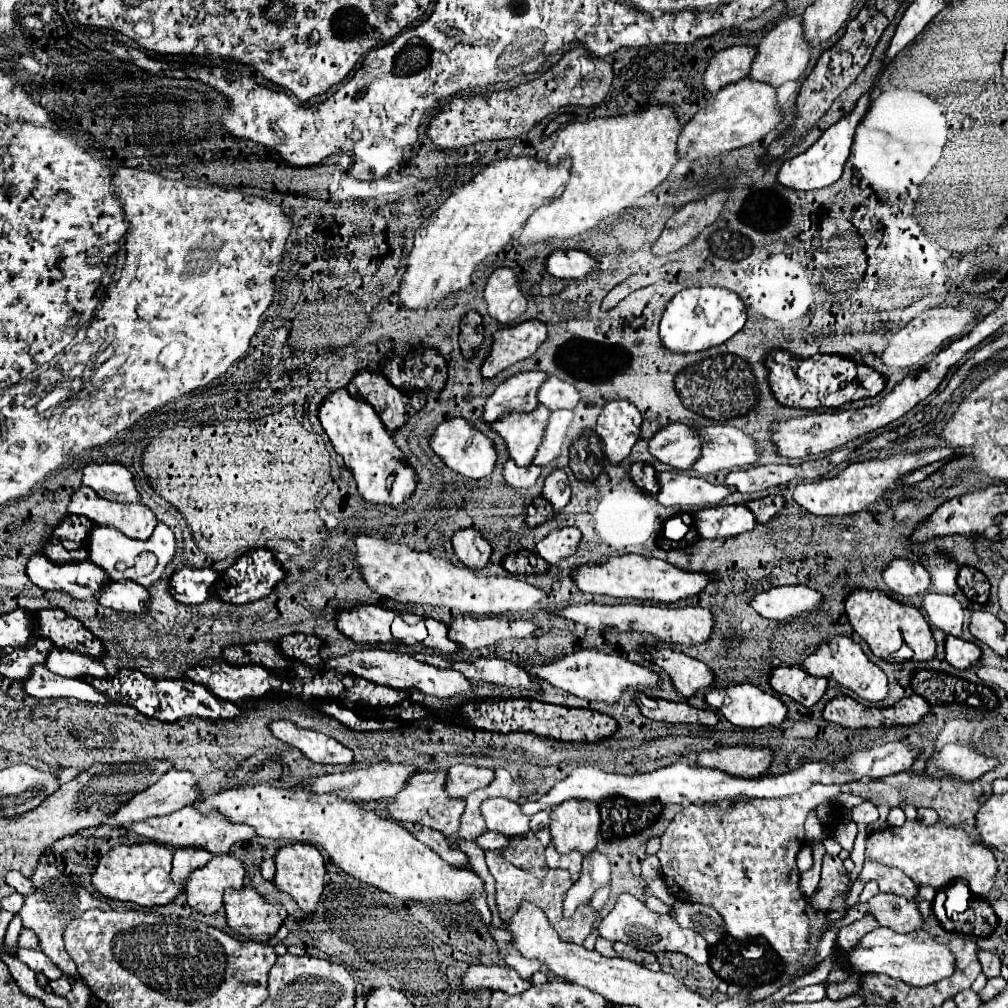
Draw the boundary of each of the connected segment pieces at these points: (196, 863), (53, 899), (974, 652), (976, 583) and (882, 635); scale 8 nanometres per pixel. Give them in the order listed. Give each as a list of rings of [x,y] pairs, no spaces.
[[[175,849],[173,869],[171,869],[173,883],[181,883],[185,887],[191,873],[195,869],[203,867],[209,859],[211,859],[211,855],[207,855],[207,851],[181,851],[181,849]]]
[[[39,865],[35,869],[35,873],[31,875],[31,881],[35,885],[35,893],[29,895],[29,897],[25,897],[25,905],[17,913],[21,917],[21,921],[23,921],[23,929],[31,929],[37,935],[41,951],[63,971],[65,977],[69,977],[71,981],[83,981],[77,975],[75,963],[67,955],[64,947],[63,931],[69,925],[69,921],[73,921],[75,917],[79,917],[87,909],[95,909],[97,907],[97,909],[103,909],[105,911],[107,909],[107,903],[91,897],[91,893],[87,893],[81,885],[75,885],[55,865]]]
[[[947,637],[947,663],[953,665],[955,669],[971,669],[981,661],[981,649],[971,643],[971,641],[963,641],[959,637]]]
[[[961,567],[957,583],[971,601],[979,605],[985,605],[989,601],[989,581],[981,571],[971,569],[971,567]]]
[[[853,591],[849,601],[845,601],[845,611],[851,627],[867,641],[869,649],[879,659],[891,661],[891,653],[895,653],[903,643],[913,649],[913,661],[931,661],[937,653],[937,643],[933,639],[931,627],[921,611],[911,605],[893,601],[883,591]]]

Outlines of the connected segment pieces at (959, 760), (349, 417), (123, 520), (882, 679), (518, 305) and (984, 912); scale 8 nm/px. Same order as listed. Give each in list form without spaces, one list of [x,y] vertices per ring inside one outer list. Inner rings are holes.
[[[945,745],[933,759],[925,759],[925,769],[931,775],[941,777],[943,773],[951,773],[963,781],[977,779],[997,765],[997,759],[987,759],[979,751],[969,745]]]
[[[339,389],[321,403],[319,421],[327,431],[327,437],[333,443],[335,453],[343,459],[345,467],[351,471],[363,501],[399,507],[413,497],[419,483],[417,471],[409,467],[405,453],[397,447],[393,435],[385,429],[379,415],[373,411],[373,407],[369,407],[369,403],[361,403],[361,399],[353,399],[345,389]],[[391,471],[395,471],[397,477],[389,493],[385,489],[385,481]]]
[[[81,487],[71,497],[69,513],[83,515],[97,525],[117,527],[133,539],[149,539],[157,527],[157,517],[143,503],[115,503],[99,497],[91,487]]]
[[[837,635],[833,639],[829,639],[825,645],[821,645],[815,653],[811,653],[803,665],[807,667],[807,671],[813,675],[813,677],[825,677],[825,679],[833,679],[837,681],[839,685],[851,689],[859,699],[867,701],[867,703],[877,703],[877,701],[883,701],[889,693],[887,689],[887,677],[885,673],[869,661],[869,657],[863,653],[861,645],[851,641],[849,637],[843,637],[843,635]]]
[[[509,267],[497,269],[485,287],[485,301],[489,307],[489,315],[499,323],[513,323],[527,309],[527,299],[521,293],[519,279]]]
[[[975,897],[971,901],[971,907],[973,909],[965,913],[965,921],[957,919],[957,923],[953,923],[953,919],[949,919],[949,927],[947,929],[973,933],[977,937],[987,937],[989,933],[993,933],[993,929],[999,923],[993,907],[985,899],[979,899],[979,897]]]

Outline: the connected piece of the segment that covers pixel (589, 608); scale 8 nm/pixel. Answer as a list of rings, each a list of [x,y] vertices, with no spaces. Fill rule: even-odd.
[[[579,603],[579,605],[569,605],[565,609],[557,609],[557,615],[571,619],[575,623],[581,623],[585,627],[597,629],[597,631],[601,631],[603,627],[619,632],[636,631],[653,635],[671,645],[707,643],[715,627],[713,611],[703,609],[703,607],[669,607],[669,605],[637,605],[637,603],[625,603],[625,605]]]

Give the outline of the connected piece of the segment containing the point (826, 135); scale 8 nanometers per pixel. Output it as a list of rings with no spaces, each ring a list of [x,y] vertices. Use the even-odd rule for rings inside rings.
[[[879,79],[873,81],[873,85],[859,97],[859,101],[855,103],[855,107],[851,111],[847,111],[837,123],[833,123],[829,129],[823,131],[823,135],[817,139],[817,143],[813,143],[805,153],[797,155],[795,159],[787,159],[779,171],[779,183],[783,183],[785,187],[797,189],[797,191],[813,191],[813,189],[823,189],[829,187],[831,183],[835,183],[841,173],[843,173],[843,165],[849,157],[849,149],[853,143],[853,133],[855,127],[861,123],[861,119],[867,115],[869,109],[869,101],[871,101],[871,91],[875,89]]]

